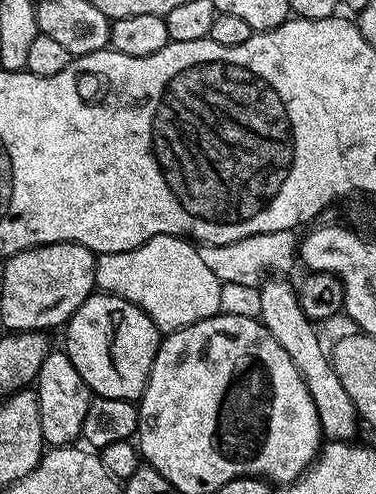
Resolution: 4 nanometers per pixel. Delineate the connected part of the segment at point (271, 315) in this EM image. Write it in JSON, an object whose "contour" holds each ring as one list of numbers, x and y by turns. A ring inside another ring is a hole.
{"contour":[[278,278,275,282,263,281,260,286,260,321,266,327,267,332,278,341,280,348,288,352,292,364,300,372,304,384,308,388,308,394,312,396,312,404,316,404,318,419,322,425,322,433,330,440,350,440,355,436,360,427,360,415,348,392,344,392,344,384,334,371,334,363,331,355,322,347,318,339,315,323,304,316,300,308,298,291,293,285,289,286,284,279]]}

